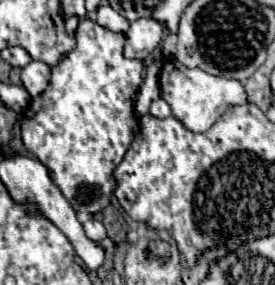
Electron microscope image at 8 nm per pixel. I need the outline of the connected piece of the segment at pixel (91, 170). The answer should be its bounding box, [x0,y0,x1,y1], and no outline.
[22,18,142,214]

